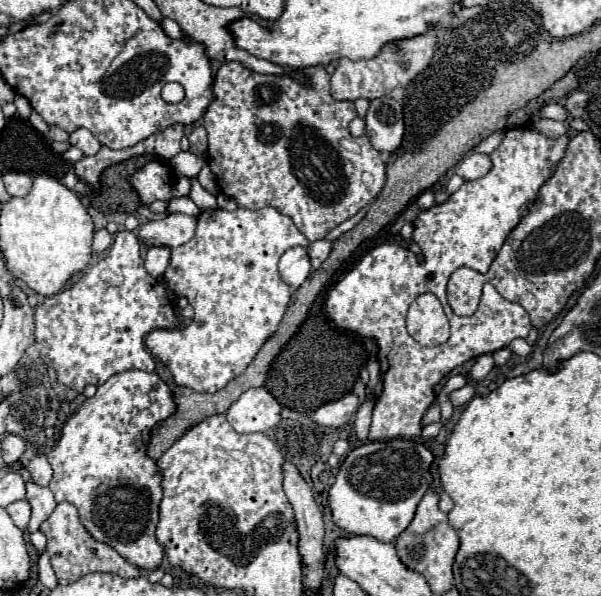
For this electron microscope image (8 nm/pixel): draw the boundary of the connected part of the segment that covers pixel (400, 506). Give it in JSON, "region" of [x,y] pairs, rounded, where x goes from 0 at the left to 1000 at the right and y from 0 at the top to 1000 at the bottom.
{"region":[[[671,735],[611,742],[584,755],[547,819],[544,842],[554,876],[581,896],[611,896],[634,909],[657,909],[684,879],[694,846],[717,819],[717,775],[720,762],[710,748]]]}

